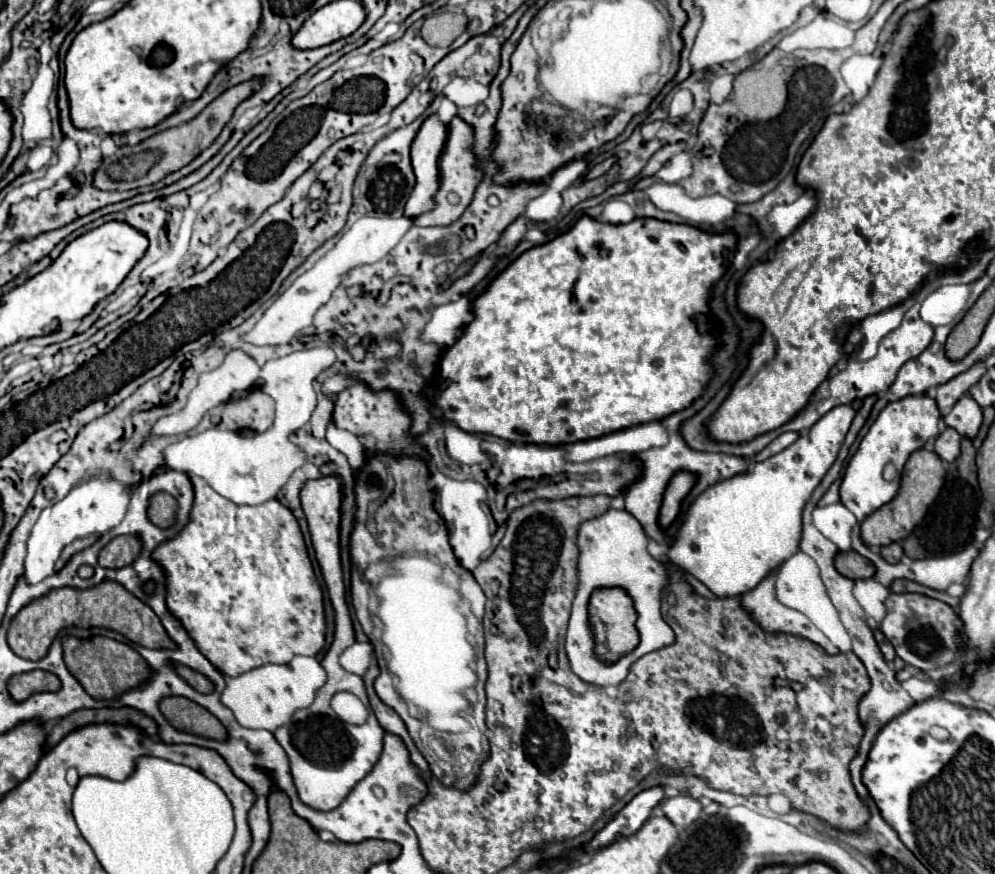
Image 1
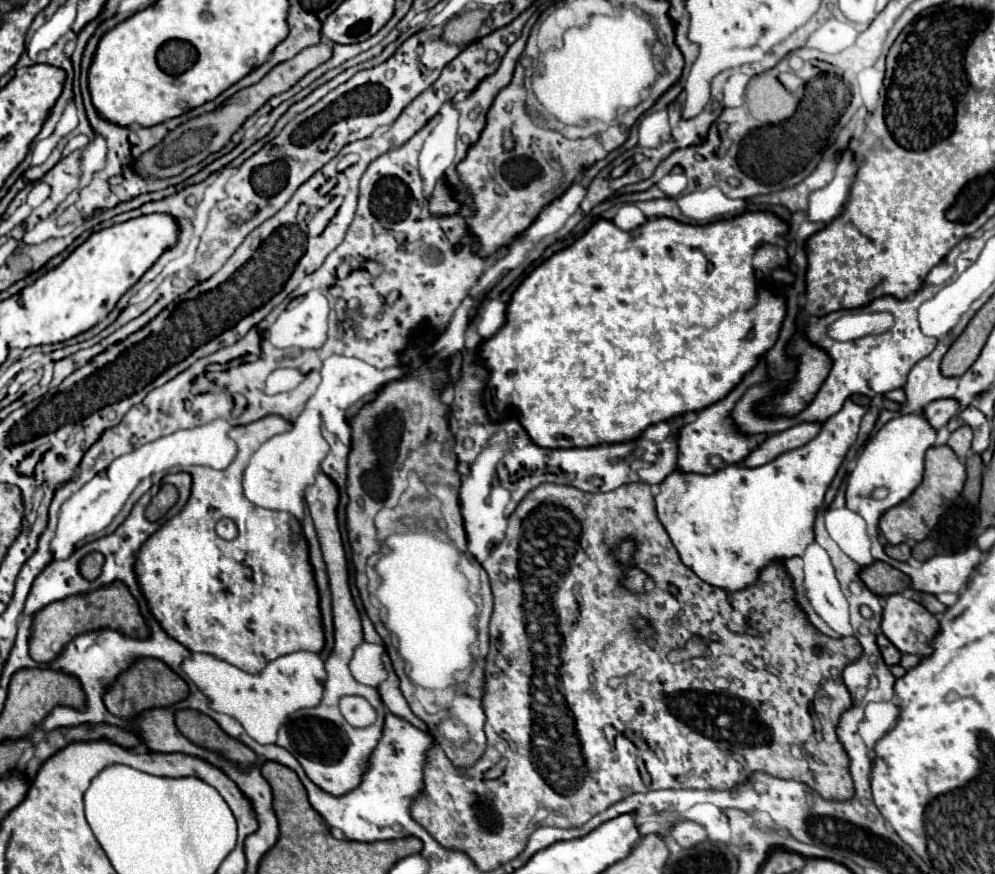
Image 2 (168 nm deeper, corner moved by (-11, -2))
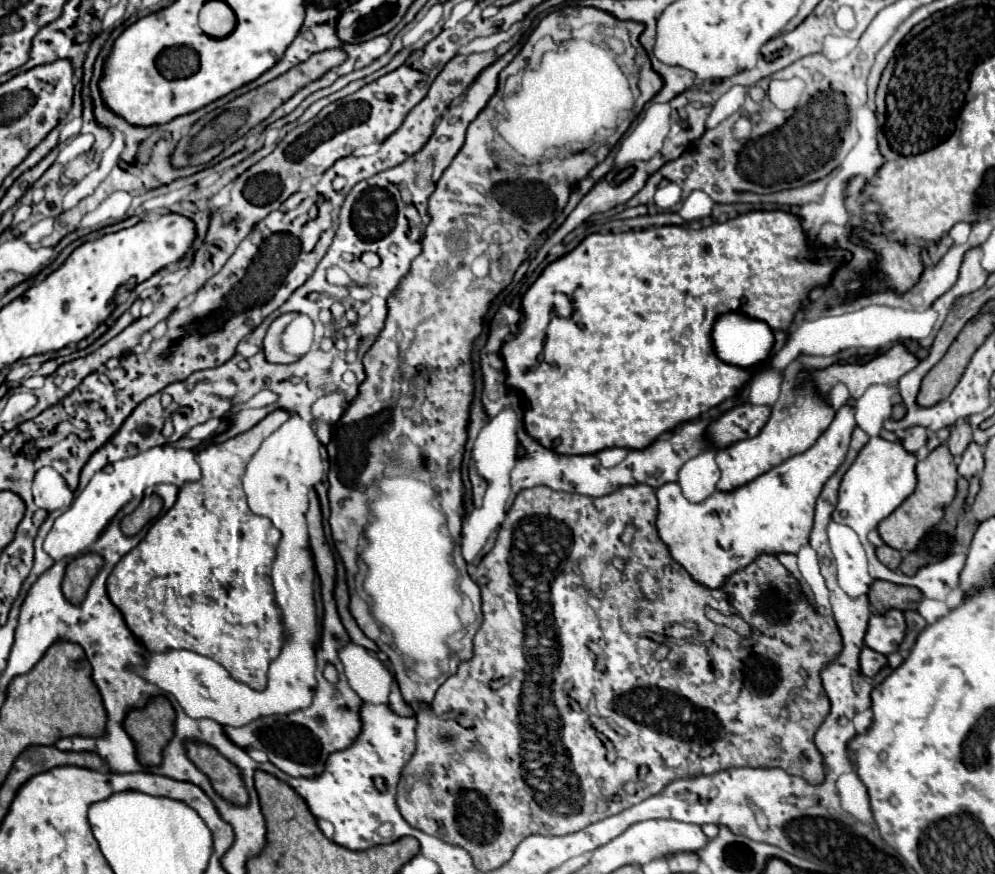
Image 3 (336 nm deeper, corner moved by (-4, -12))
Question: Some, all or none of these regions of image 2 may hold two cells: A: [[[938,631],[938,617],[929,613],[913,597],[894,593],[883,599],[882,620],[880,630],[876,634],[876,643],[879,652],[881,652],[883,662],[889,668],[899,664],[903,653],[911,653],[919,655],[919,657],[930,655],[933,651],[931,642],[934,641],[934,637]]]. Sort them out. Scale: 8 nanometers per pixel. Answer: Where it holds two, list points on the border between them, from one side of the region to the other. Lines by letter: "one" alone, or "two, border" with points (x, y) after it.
A: two, border (878, 632), (884, 635), (902, 653)

